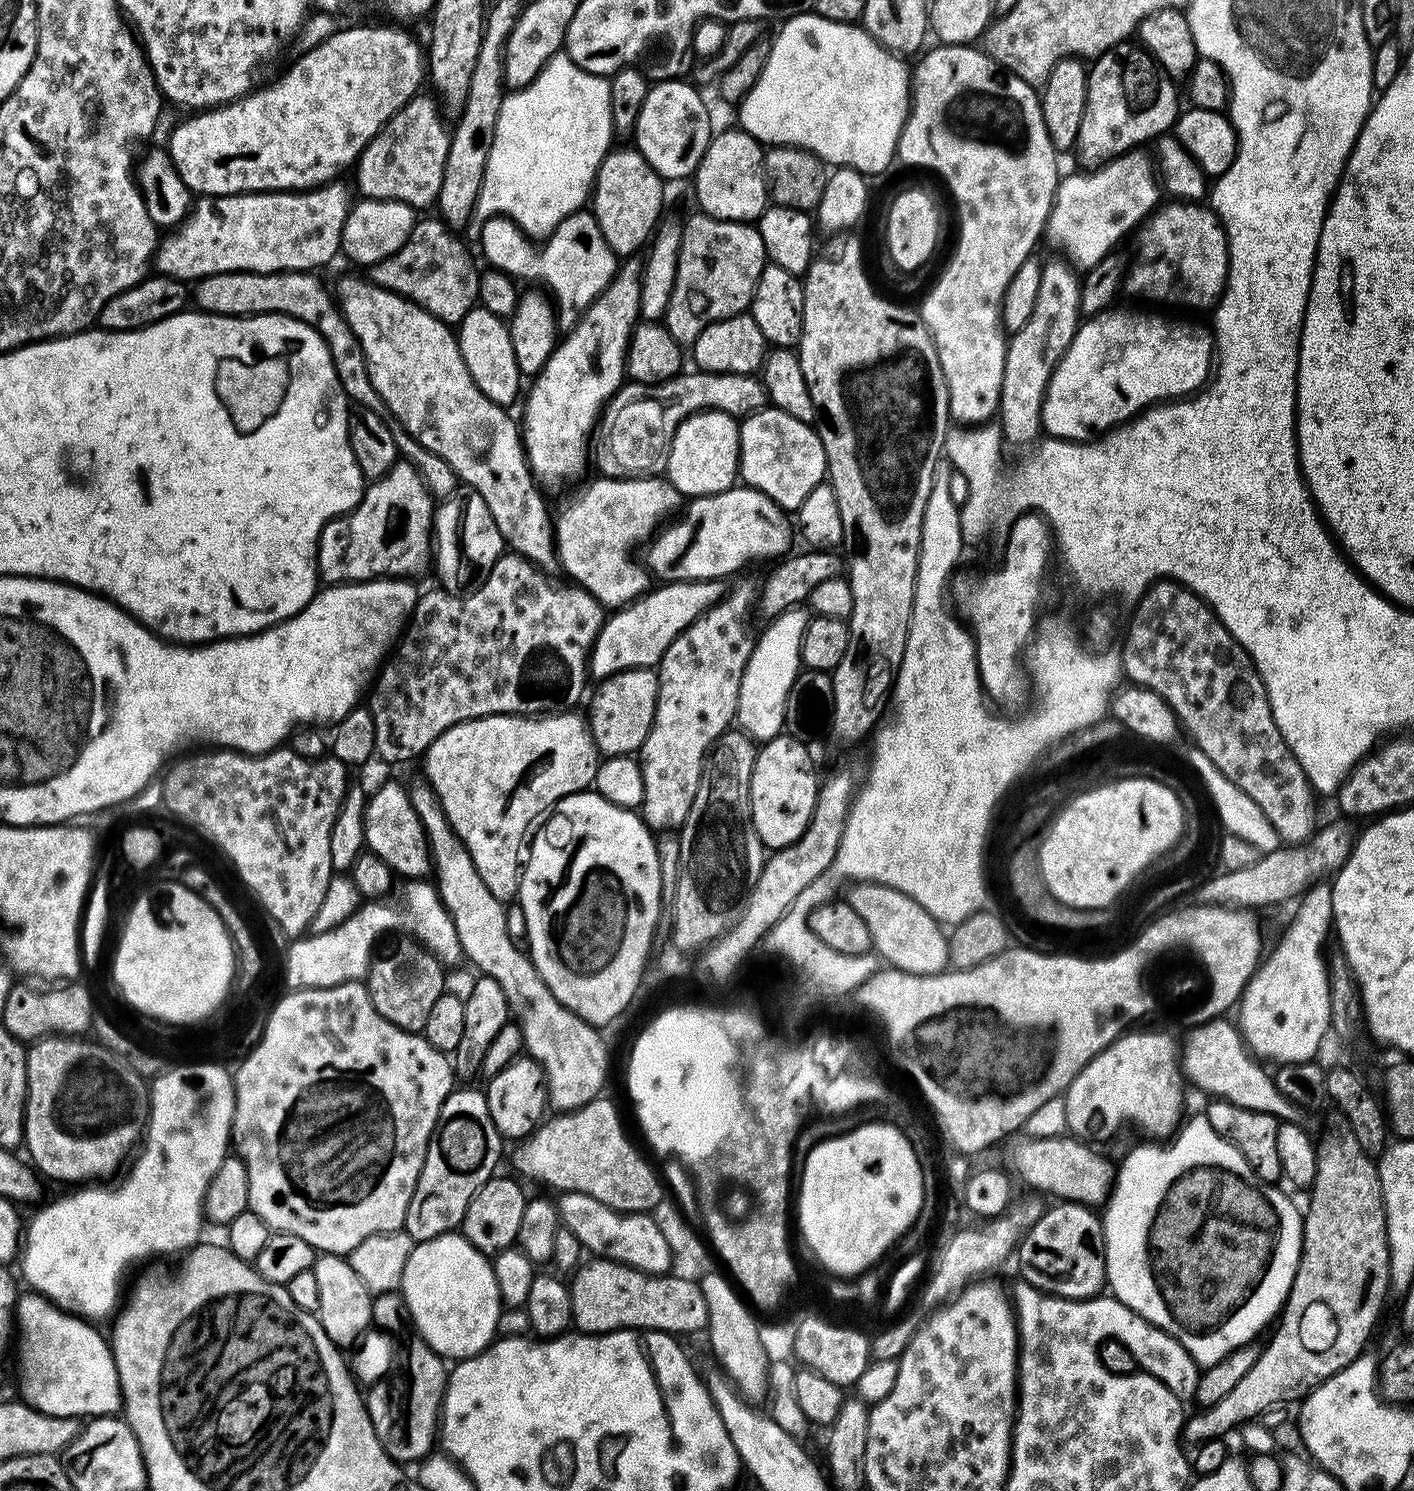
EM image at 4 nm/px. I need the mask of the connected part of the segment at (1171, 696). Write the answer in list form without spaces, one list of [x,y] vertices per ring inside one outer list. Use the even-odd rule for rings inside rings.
[[[1167,578],[1148,587],[1135,605],[1136,613],[1124,636],[1124,652],[1119,653],[1122,672],[1133,685],[1148,688],[1169,704],[1179,720],[1179,727],[1197,744],[1205,756],[1228,781],[1244,791],[1275,828],[1281,843],[1291,846],[1304,843],[1316,831],[1316,794],[1310,778],[1302,770],[1298,758],[1290,750],[1286,738],[1276,725],[1276,719],[1266,694],[1266,686],[1247,650],[1226,630],[1216,617],[1216,611],[1198,593]]]

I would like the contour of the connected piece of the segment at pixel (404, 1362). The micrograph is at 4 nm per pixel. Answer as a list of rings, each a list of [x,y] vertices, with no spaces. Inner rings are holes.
[[[396,1292],[377,1295],[372,1301],[372,1324],[394,1338],[394,1363],[386,1378],[373,1383],[367,1389],[369,1392],[366,1392],[366,1403],[370,1422],[390,1459],[401,1466],[409,1466],[408,1464],[412,1463],[415,1465],[433,1451],[432,1443],[435,1445],[438,1440],[438,1425],[444,1403],[444,1385],[448,1383],[448,1372],[446,1367],[444,1368],[445,1361],[421,1338],[419,1332],[410,1327],[412,1315],[404,1304],[403,1295]]]

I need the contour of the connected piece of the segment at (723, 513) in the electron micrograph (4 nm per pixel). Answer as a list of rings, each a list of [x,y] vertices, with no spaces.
[[[733,486],[713,496],[689,499],[678,518],[651,541],[647,567],[653,577],[661,576],[659,579],[664,582],[724,580],[751,560],[772,562],[793,547],[794,528],[784,516],[785,509],[779,508],[769,496],[747,486]]]

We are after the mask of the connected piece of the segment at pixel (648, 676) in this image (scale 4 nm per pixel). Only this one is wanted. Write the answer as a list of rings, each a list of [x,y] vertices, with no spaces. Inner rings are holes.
[[[627,668],[624,672],[615,672],[612,676],[601,679],[599,684],[600,689],[592,696],[592,709],[586,712],[588,728],[592,731],[596,751],[604,758],[639,753],[640,747],[646,742],[646,734],[650,734],[654,722],[660,685],[657,673],[652,668]]]

